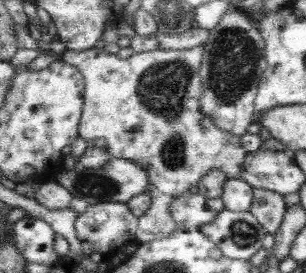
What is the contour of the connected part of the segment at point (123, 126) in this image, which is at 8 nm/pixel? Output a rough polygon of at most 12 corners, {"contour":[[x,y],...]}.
{"contour":[[206,45],[130,59],[67,49],[81,125],[150,172],[140,244],[212,170],[243,177],[242,136],[202,110]]}

